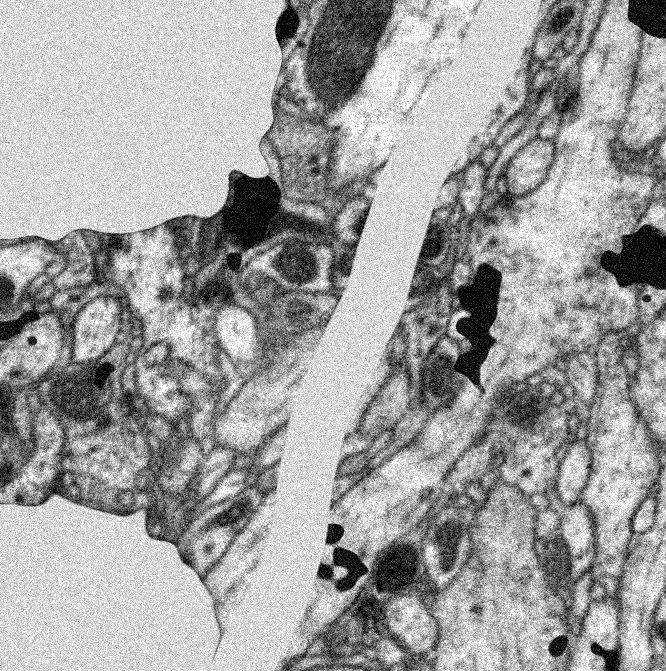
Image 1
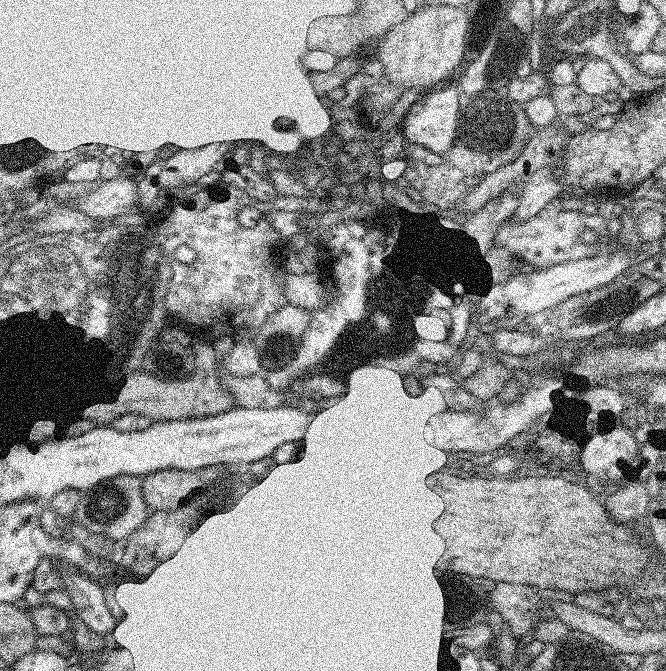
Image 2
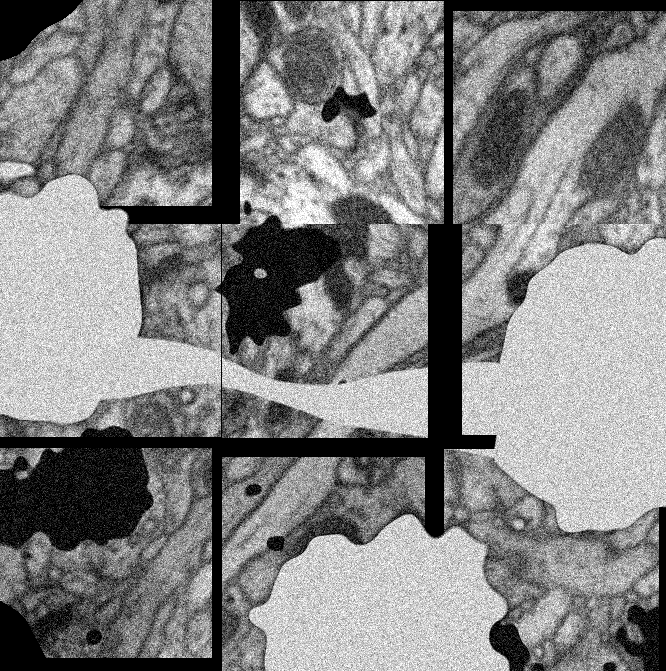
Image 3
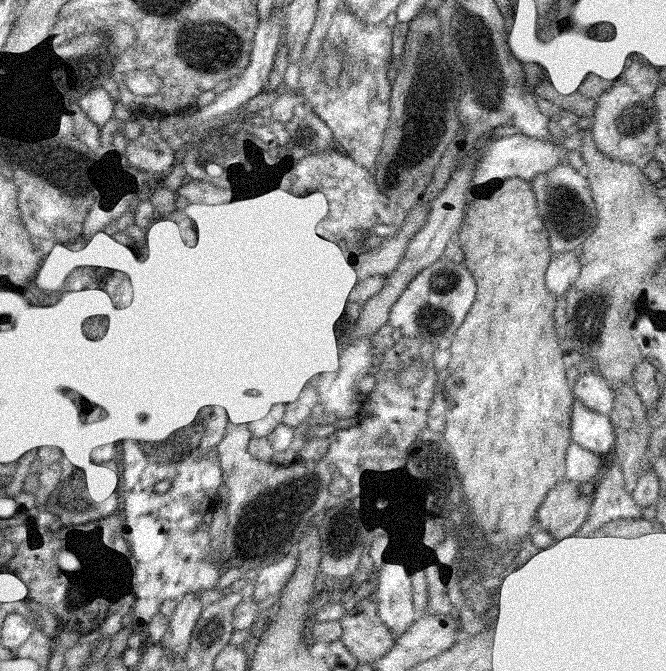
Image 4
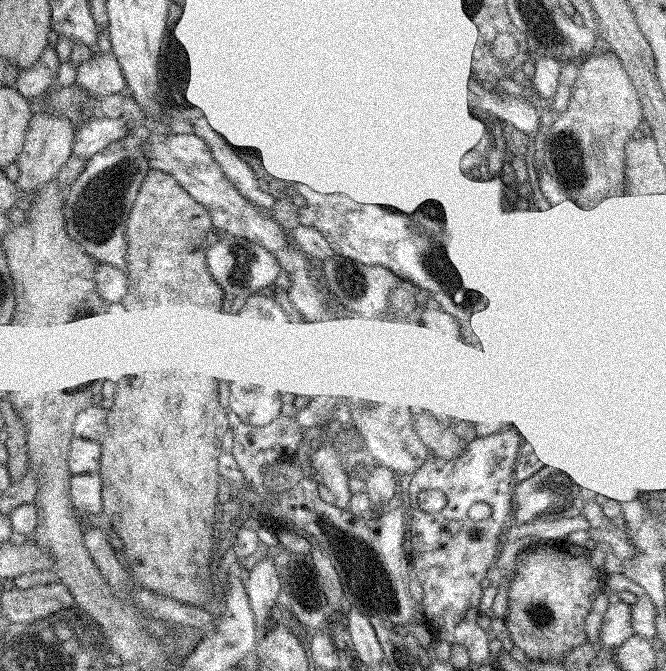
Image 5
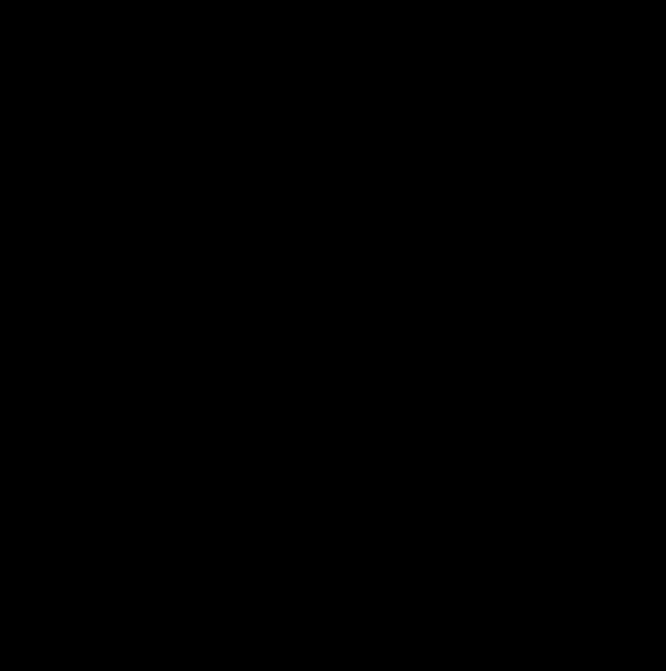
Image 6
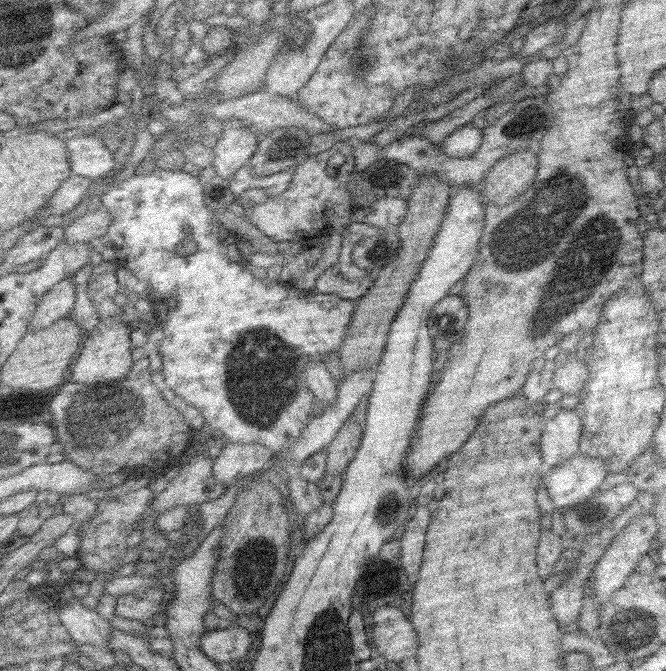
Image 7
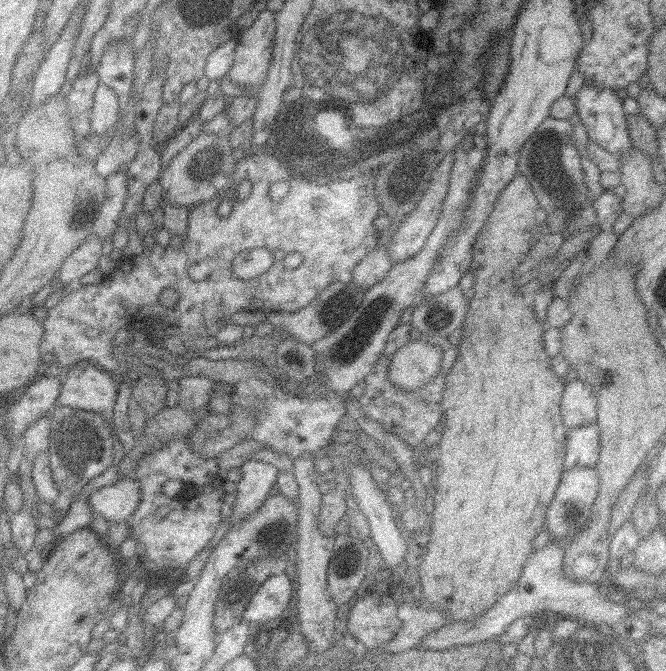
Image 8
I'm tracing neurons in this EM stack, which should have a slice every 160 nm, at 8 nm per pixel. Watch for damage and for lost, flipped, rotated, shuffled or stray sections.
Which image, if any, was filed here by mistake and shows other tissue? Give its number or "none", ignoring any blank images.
none

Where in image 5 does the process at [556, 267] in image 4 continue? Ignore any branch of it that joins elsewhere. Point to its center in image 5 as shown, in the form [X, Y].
[111, 280]

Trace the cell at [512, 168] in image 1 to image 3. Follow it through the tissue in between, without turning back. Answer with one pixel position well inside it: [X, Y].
[260, 577]

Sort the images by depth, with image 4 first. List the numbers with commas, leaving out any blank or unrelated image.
4, 5, 8, 2, 3, 7, 1

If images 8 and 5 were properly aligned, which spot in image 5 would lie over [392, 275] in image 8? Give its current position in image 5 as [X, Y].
[288, 232]

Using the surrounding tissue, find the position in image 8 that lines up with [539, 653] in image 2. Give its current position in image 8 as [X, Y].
[578, 624]

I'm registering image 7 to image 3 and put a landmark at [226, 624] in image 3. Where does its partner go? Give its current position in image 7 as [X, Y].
[535, 133]

